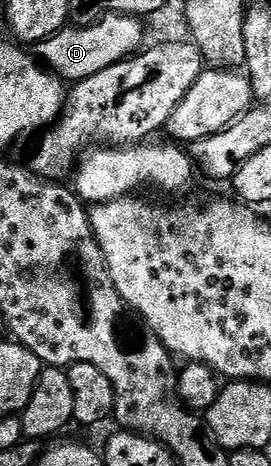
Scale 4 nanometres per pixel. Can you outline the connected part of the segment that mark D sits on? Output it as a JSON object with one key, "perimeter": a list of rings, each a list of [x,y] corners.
{"perimeter":[[[107,16],[85,28],[66,26],[35,45],[34,52],[43,67],[51,70],[61,80],[85,80],[141,51],[145,41],[144,28],[140,24],[143,23],[135,16]]]}

